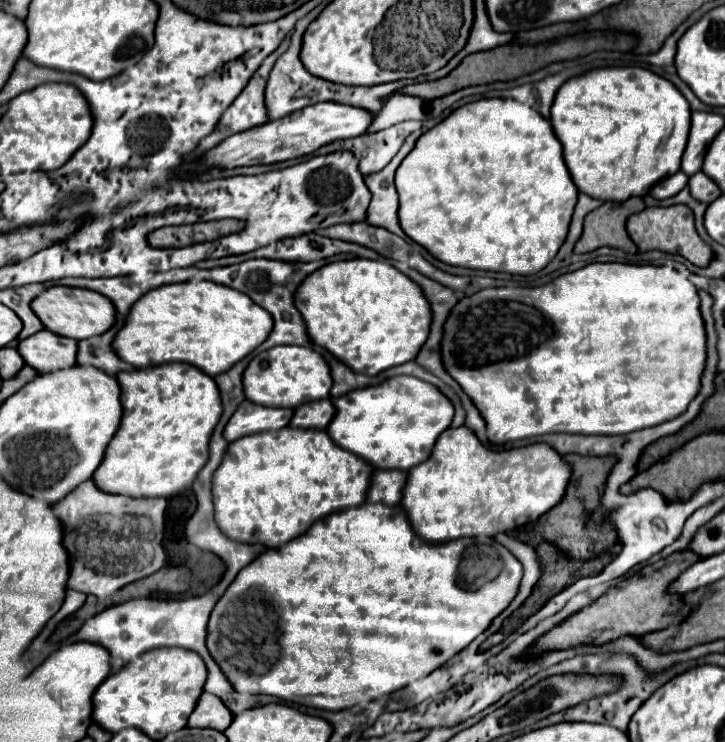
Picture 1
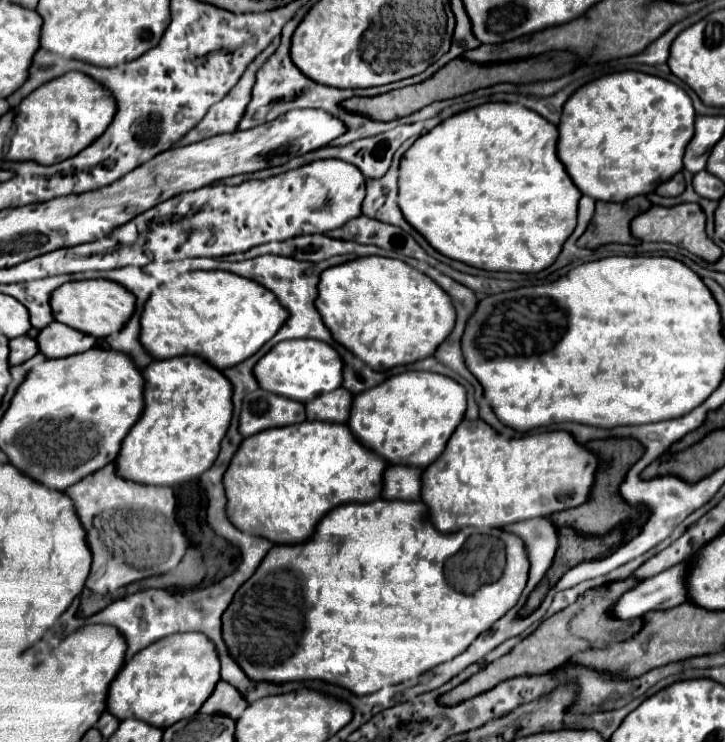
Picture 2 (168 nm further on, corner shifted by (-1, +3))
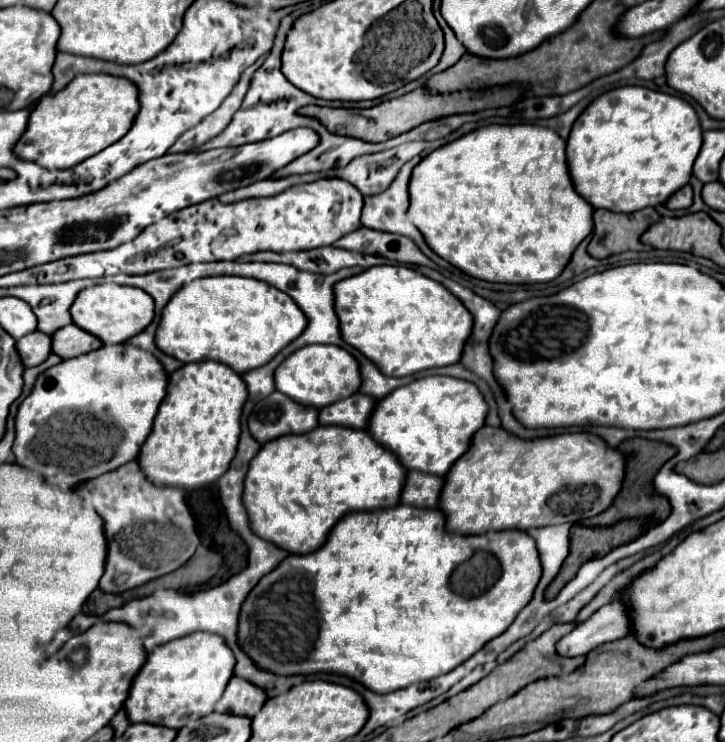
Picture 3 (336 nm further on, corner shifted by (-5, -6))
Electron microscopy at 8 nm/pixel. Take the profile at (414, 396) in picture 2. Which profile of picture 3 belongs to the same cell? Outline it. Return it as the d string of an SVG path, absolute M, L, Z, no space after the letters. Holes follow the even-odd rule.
M427 376L379 400L369 420L369 434L389 448L407 470L445 476L469 450L471 438L485 424L487 412L487 400L475 384L451 376Z

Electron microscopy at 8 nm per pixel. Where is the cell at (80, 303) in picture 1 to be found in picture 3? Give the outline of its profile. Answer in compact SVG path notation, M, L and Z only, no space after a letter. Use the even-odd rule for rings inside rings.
M95 284L77 294L71 306L71 316L79 328L97 336L103 344L119 344L143 332L153 322L155 304L153 298L139 288L119 284Z

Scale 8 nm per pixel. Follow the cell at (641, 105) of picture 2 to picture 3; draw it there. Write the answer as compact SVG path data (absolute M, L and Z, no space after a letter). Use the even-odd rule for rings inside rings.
M623 86L607 92L591 104L573 124L567 138L567 166L575 190L593 208L611 212L637 212L647 206L665 204L675 190L683 188L691 178L693 162L701 148L701 124L689 102L679 96L653 92L641 86Z

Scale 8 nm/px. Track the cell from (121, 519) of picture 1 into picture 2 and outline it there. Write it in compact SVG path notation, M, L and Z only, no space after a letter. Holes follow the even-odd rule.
M109 463L71 485L65 495L73 501L87 533L93 565L85 587L93 593L111 593L133 581L163 575L185 555L187 539L175 521L175 497L169 487L129 483L117 475L115 463Z

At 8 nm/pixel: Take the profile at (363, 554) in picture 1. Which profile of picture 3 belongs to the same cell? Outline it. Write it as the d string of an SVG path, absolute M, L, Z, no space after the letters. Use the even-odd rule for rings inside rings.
M395 506L387 510L371 510L371 512L351 512L345 514L331 530L327 542L307 556L291 554L287 556L273 572L263 576L259 584L249 592L247 600L241 608L239 618L239 644L245 654L249 654L261 668L289 676L289 674L311 674L311 672L335 672L345 674L369 690L377 694L387 694L399 688L405 688L415 682L427 682L435 676L451 672L461 662L471 658L477 650L481 650L491 638L503 634L517 614L529 604L533 598L535 586L541 578L541 562L539 552L535 548L535 540L525 530L501 530L499 534L481 534L481 536L459 536L447 534L445 528L445 514L435 510L419 510L415 506Z

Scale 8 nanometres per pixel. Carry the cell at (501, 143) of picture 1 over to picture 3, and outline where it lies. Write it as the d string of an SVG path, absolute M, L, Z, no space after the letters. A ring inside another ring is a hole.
M491 124L485 128L477 128L463 138L437 148L435 152L425 156L415 166L415 170L411 174L411 182L409 182L409 196L411 196L409 218L421 230L421 234L425 236L425 242L431 246L431 250L435 254L439 254L443 260L447 260L449 264L463 270L465 274L479 278L479 280L489 280L489 282L509 282L509 284L551 282L563 272L563 268L569 264L575 248L593 230L593 206L587 200L583 200L573 188L573 182L571 182L571 176L567 170L567 162L565 162L565 142L559 138L559 134L555 130L543 128L543 126L531 126L531 124L497 126L497 124Z

